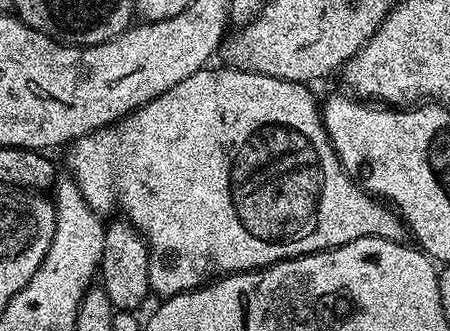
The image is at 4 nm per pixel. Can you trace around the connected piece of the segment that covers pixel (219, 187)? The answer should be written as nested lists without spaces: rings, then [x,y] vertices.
[[[205,67],[194,71],[190,79],[182,79],[170,91],[158,95],[141,109],[123,117],[115,125],[107,125],[104,129],[95,129],[85,137],[79,137],[67,146],[67,172],[78,183],[88,206],[101,215],[112,213],[119,207],[125,218],[138,232],[144,236],[150,255],[150,290],[157,293],[157,298],[177,297],[180,293],[188,293],[191,289],[201,288],[229,273],[251,273],[253,269],[267,269],[279,261],[290,261],[294,257],[304,257],[307,253],[321,253],[324,249],[333,249],[339,245],[350,243],[363,237],[381,237],[391,241],[404,241],[406,226],[400,220],[400,214],[389,207],[381,198],[367,193],[362,186],[353,181],[352,176],[344,170],[342,163],[328,132],[324,126],[321,106],[316,105],[316,97],[307,84],[298,81],[287,81],[261,73],[247,73],[241,69]]]

